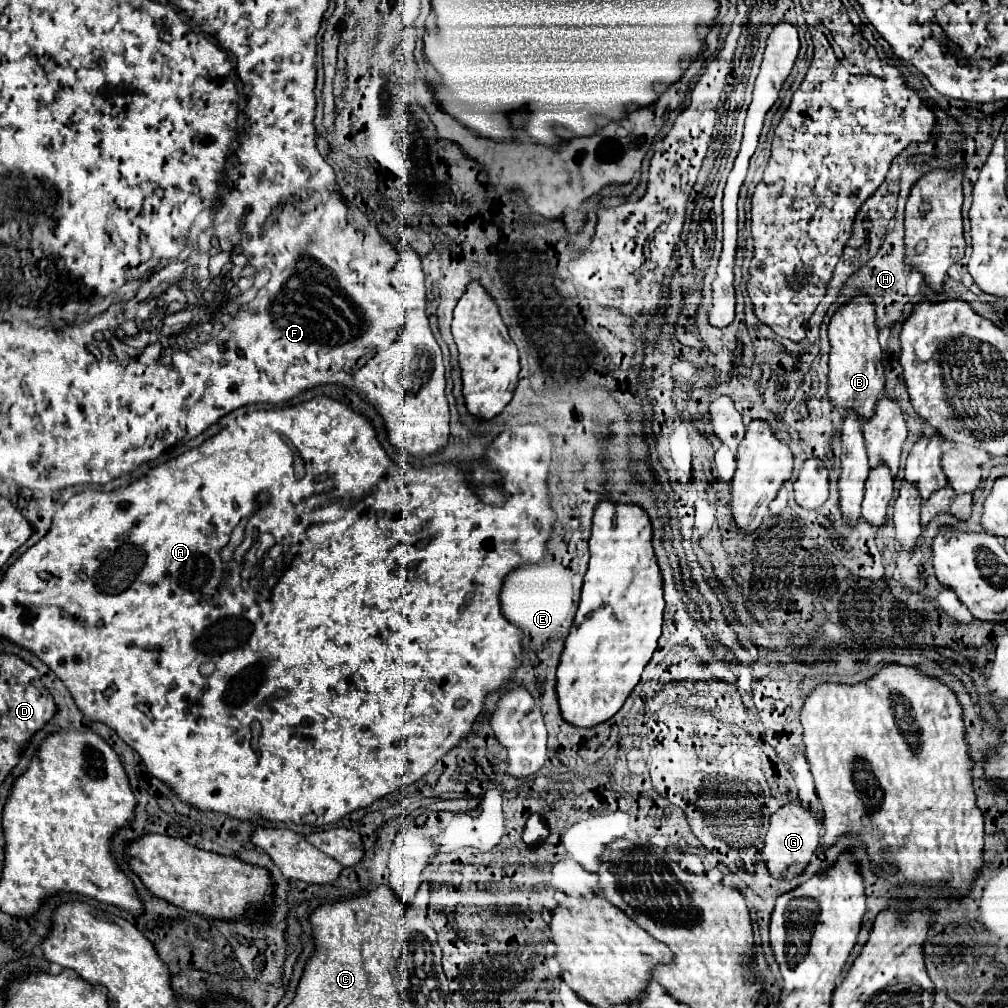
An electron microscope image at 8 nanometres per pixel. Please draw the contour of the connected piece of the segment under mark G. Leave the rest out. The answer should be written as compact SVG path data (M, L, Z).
M798 800L786 804L778 812L774 812L770 816L770 828L764 838L764 848L762 848L762 858L766 862L768 872L774 878L784 878L784 880L790 880L790 878L802 874L804 868L810 864L812 854L816 852L816 846L820 840L820 836L818 836L820 828L822 828L822 824L814 818L812 810L804 810L798 804Z

